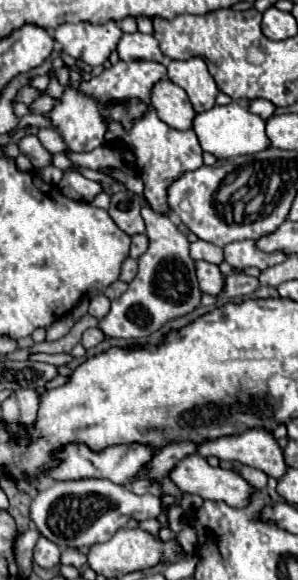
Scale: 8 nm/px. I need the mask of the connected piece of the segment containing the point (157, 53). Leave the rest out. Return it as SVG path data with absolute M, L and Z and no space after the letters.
M140 31L128 35L124 33L120 43L118 43L118 55L122 61L136 61L136 59L144 59L144 61L164 61L162 51L158 49L158 41L154 39L154 35L144 35Z

